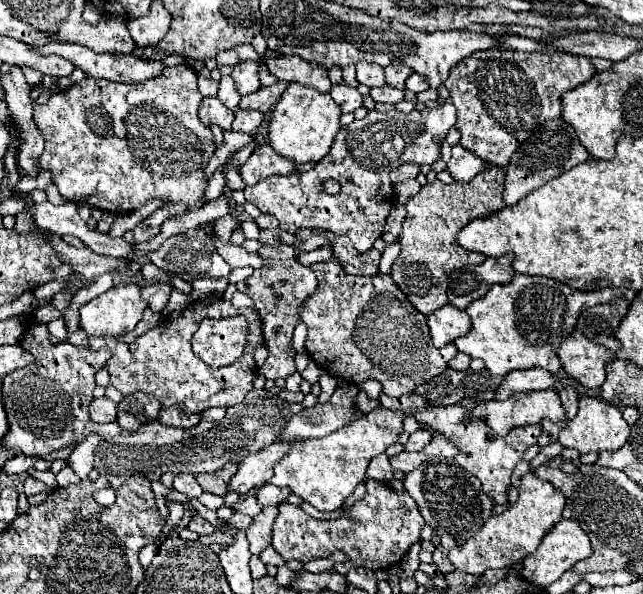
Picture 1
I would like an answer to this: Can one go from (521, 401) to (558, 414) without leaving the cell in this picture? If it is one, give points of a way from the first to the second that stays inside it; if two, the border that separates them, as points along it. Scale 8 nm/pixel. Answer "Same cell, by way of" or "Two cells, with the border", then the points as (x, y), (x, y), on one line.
Same cell, by way of (538, 409)

